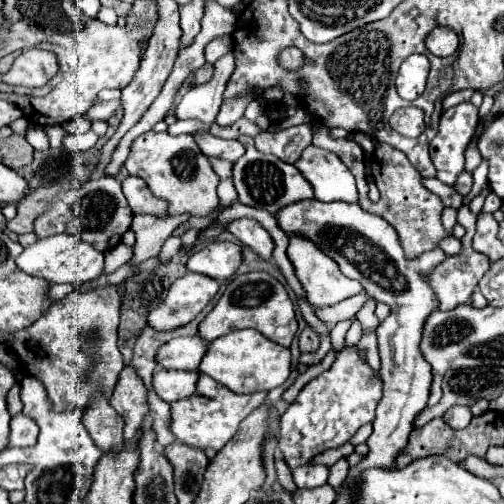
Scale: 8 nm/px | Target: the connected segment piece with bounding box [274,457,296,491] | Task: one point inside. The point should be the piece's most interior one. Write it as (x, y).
(284, 476)

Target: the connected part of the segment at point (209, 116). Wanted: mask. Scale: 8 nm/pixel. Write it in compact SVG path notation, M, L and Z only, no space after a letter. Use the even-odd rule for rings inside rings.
M230 51L228 55L216 61L214 77L210 83L188 89L188 93L176 105L176 117L214 123L223 103L224 87L226 87L228 75L232 73L232 67L234 67L234 55Z

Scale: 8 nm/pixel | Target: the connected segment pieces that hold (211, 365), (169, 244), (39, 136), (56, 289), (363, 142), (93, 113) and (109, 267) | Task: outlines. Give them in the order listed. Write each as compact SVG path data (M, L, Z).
M240 329L232 331L216 341L208 343L206 355L200 361L200 373L212 377L220 385L228 387L236 393L254 393L254 391L270 391L282 385L290 375L290 351L272 343L256 329Z
M176 237L176 239L168 239L166 243L164 243L164 249L160 251L160 259L162 261L168 261L168 259L172 259L176 253L178 253L178 249L180 249L180 239Z
M29 122L29 130L26 134L26 140L35 150L47 150L50 147L48 137L42 129L34 129Z
M53 284L50 286L48 296L53 301L63 299L68 293L75 290L76 285L73 284Z
M352 133L350 137L362 147L364 155L370 155L370 153L374 151L374 141L372 141L372 137L368 137L366 133Z
M108 101L108 103L94 103L94 107L84 115L84 117L88 117L88 119L92 119L92 121L96 121L96 119L108 119L112 113L114 113L114 109L118 107L118 101Z
M120 243L118 247L106 251L106 253L104 253L104 257L106 257L104 275L112 273L112 271L116 271L118 267L122 267L124 263L128 263L128 261L132 259L132 255L134 255L134 249L132 249L132 247L126 247L124 243Z

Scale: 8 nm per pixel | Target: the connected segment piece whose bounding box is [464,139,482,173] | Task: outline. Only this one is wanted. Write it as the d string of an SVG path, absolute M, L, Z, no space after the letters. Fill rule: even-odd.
M474 139L470 143L470 147L466 149L466 165L464 165L464 169L472 173L480 163L482 163L482 157L478 155L478 147L476 147L476 139Z

